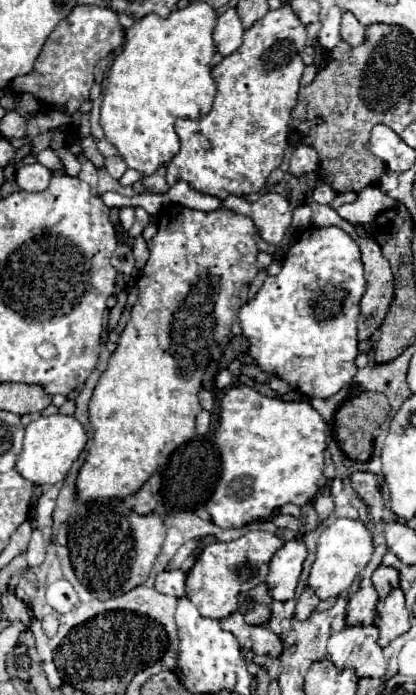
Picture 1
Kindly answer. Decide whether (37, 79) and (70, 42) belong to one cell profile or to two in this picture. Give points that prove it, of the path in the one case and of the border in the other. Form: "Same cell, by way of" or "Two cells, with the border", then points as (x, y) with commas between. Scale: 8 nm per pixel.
Same cell, by way of (60, 72)

